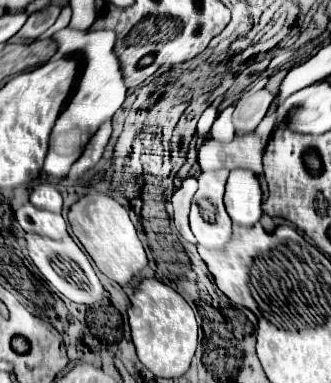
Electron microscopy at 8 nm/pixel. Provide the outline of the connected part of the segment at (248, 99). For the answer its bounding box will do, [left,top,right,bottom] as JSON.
[233,89,273,133]

